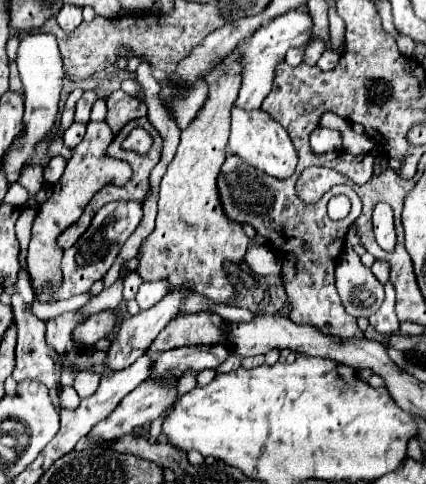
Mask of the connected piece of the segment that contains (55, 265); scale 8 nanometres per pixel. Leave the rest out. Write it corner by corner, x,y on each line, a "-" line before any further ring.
87,123
87,133
85,139
73,149
71,161
65,167
65,173
61,175
59,183
55,185
53,195
39,207
39,213
33,221
33,233
31,233
31,243
27,251
27,265
29,265
29,275
35,287
35,299
41,303
55,303
51,295
51,287
61,287
61,257
63,251
57,247
55,239
69,227
73,225
79,215
83,213
85,203
105,185
113,183
117,187
125,187
127,181
131,179
133,171
126,161
107,157
107,145
113,139
113,131
109,129
107,123

